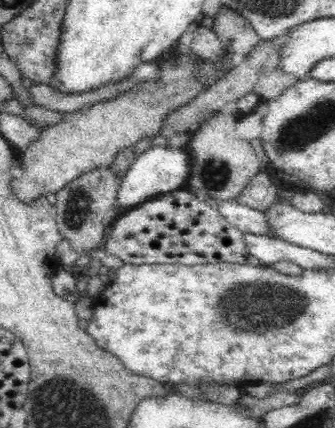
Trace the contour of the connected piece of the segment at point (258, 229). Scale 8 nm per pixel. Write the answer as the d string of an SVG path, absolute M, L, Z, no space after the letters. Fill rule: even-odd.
M218 200L217 205L221 215L230 225L238 228L242 234L275 237L269 230L267 220L262 212L238 204L235 200Z

